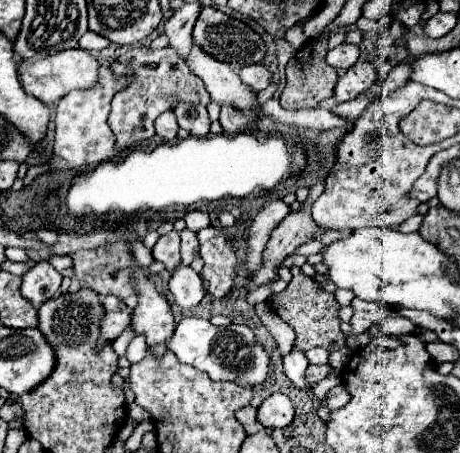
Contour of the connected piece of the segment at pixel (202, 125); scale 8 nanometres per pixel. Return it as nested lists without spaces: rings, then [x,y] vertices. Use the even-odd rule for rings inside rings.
[[[178,104],[178,108],[174,110],[178,126],[188,130],[190,136],[208,136],[210,130],[210,118],[208,118],[208,110],[204,106],[192,106],[192,104]]]

